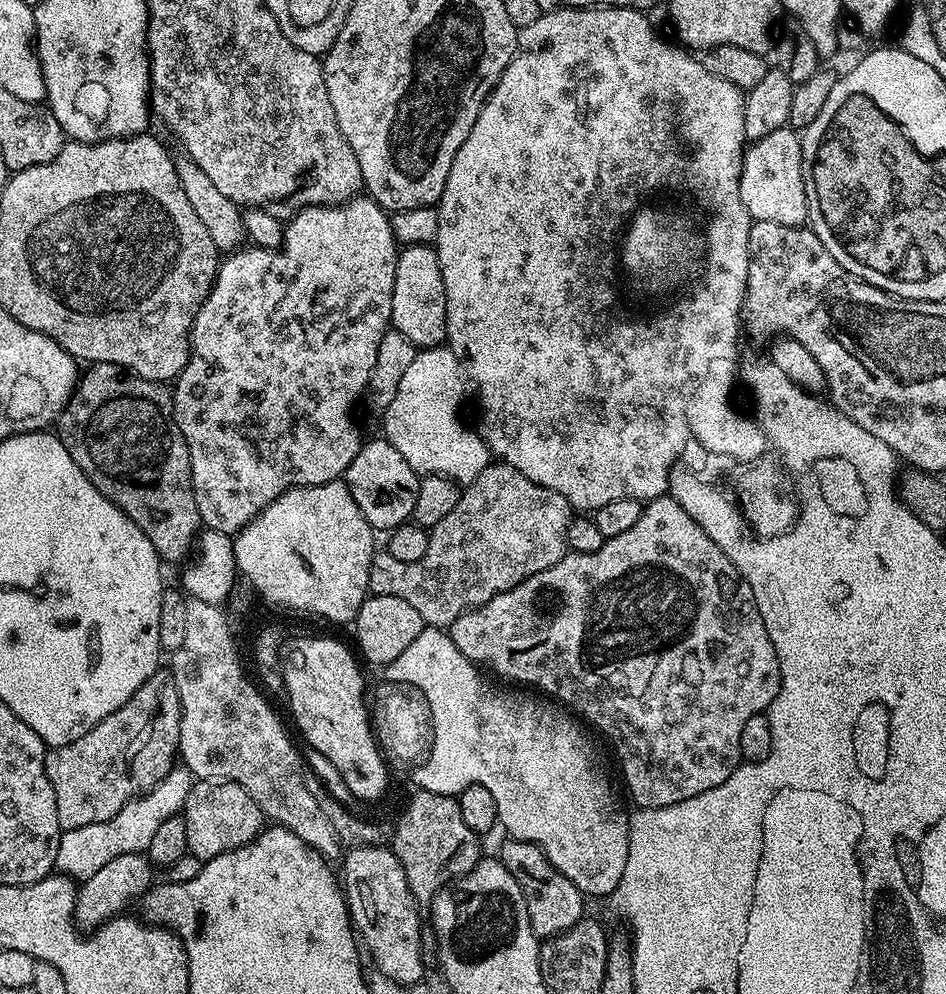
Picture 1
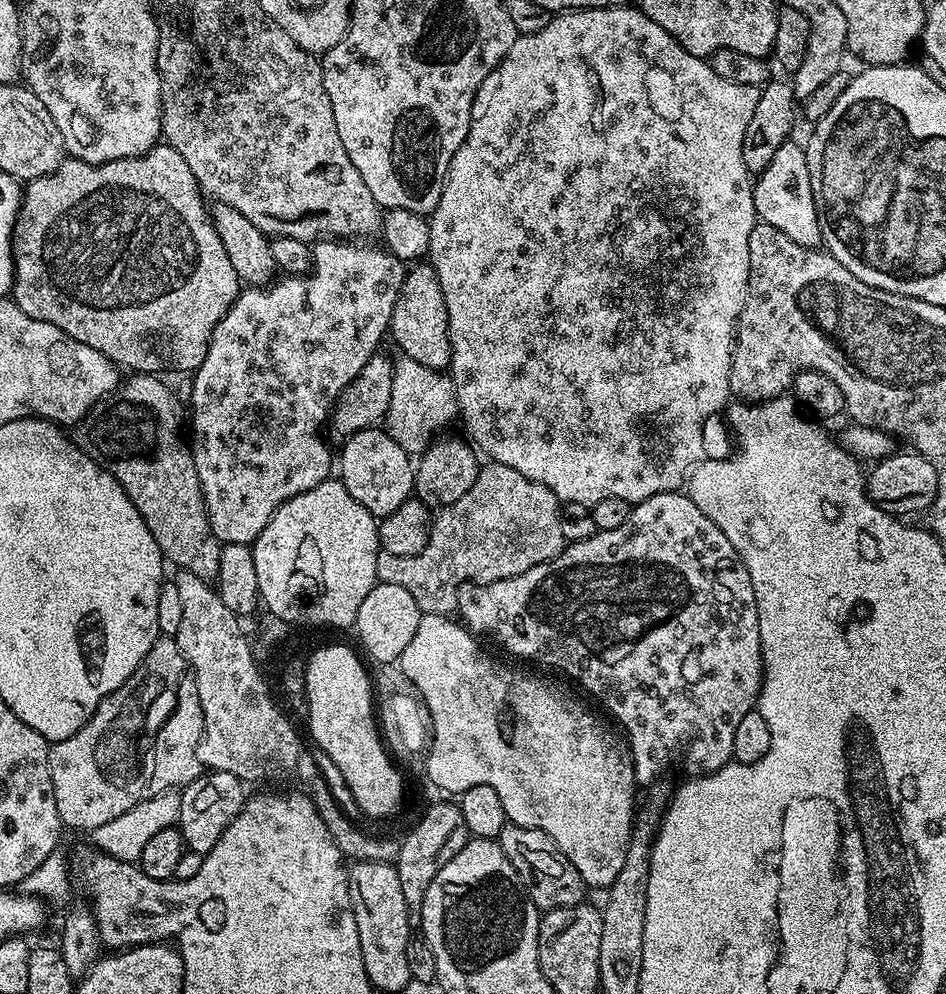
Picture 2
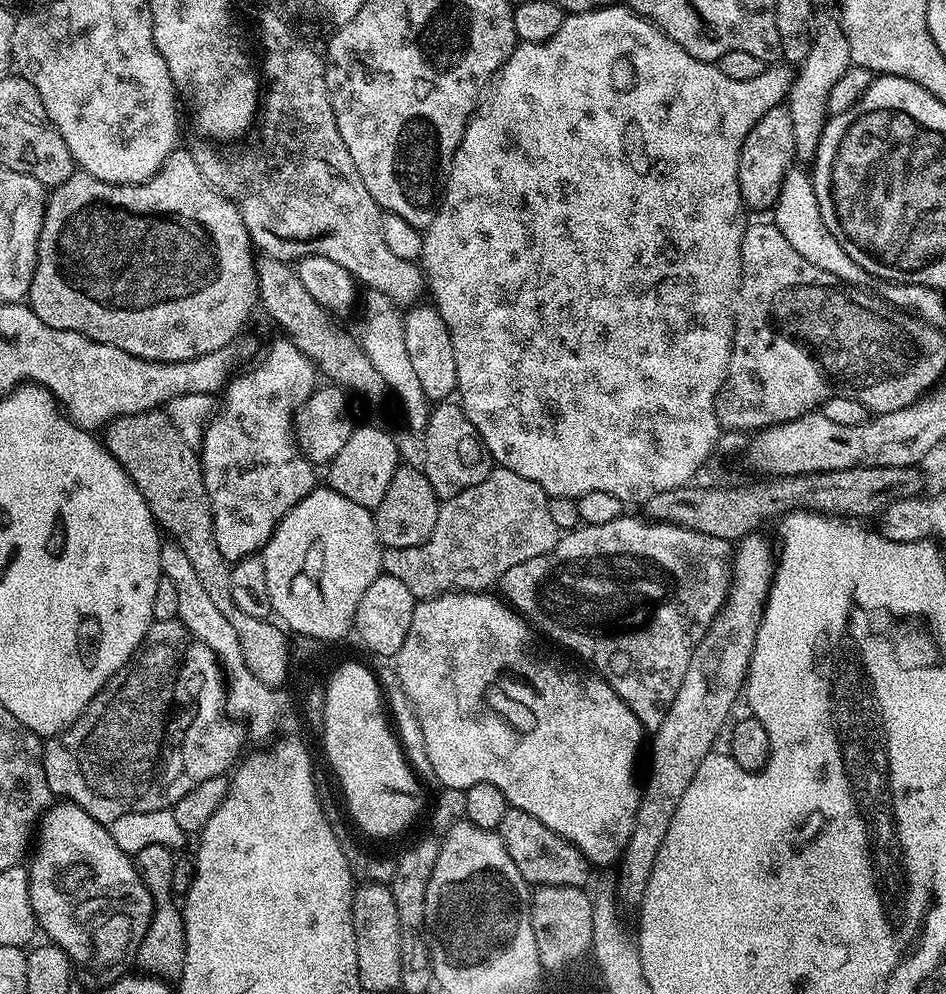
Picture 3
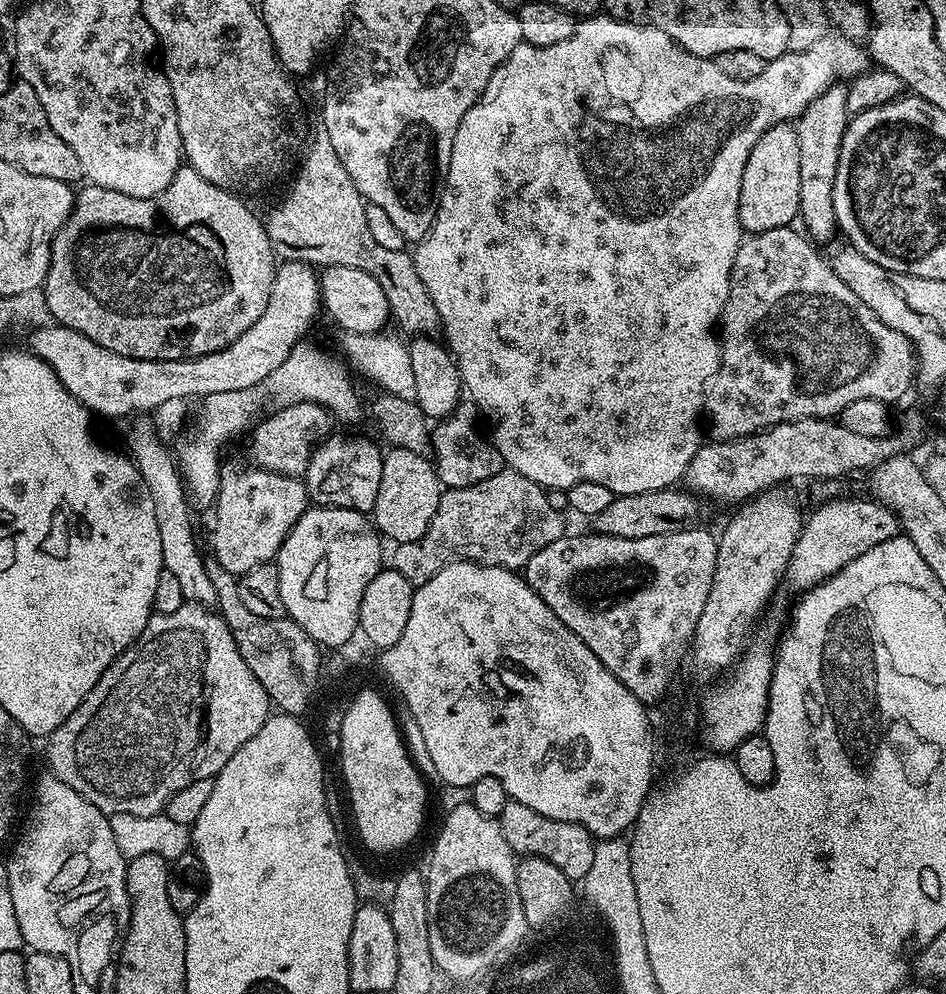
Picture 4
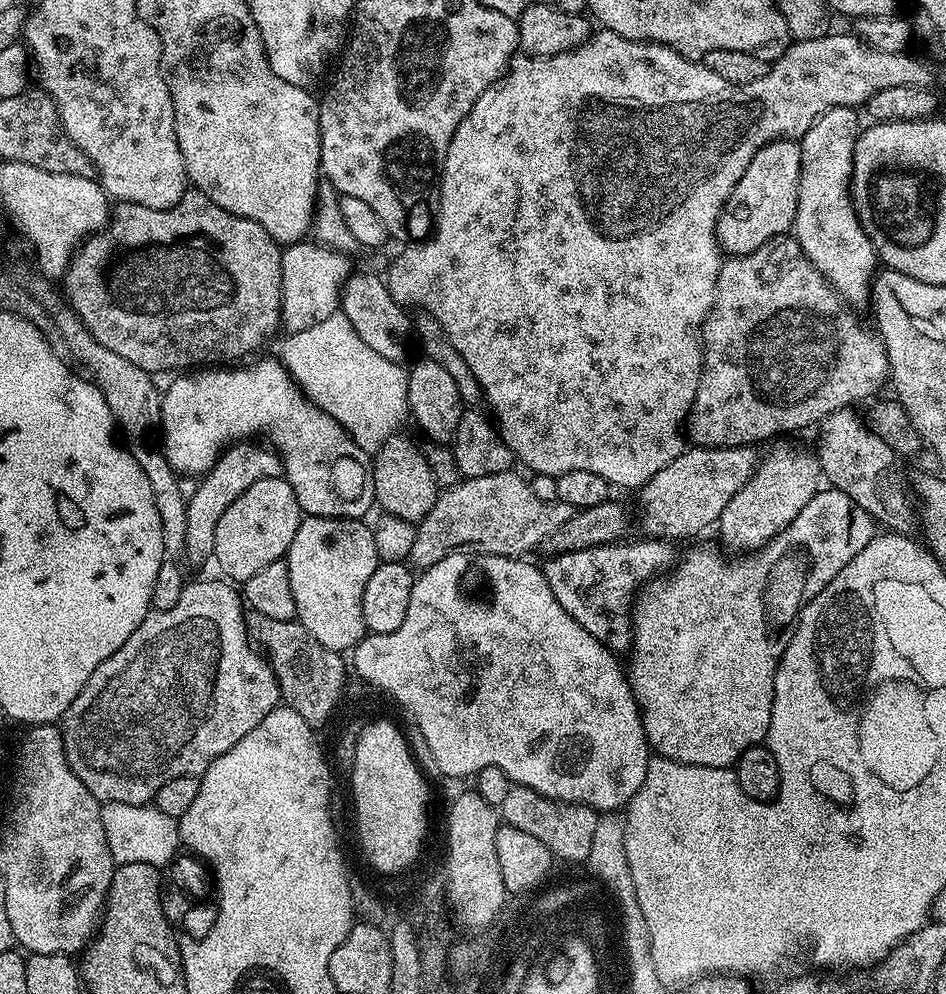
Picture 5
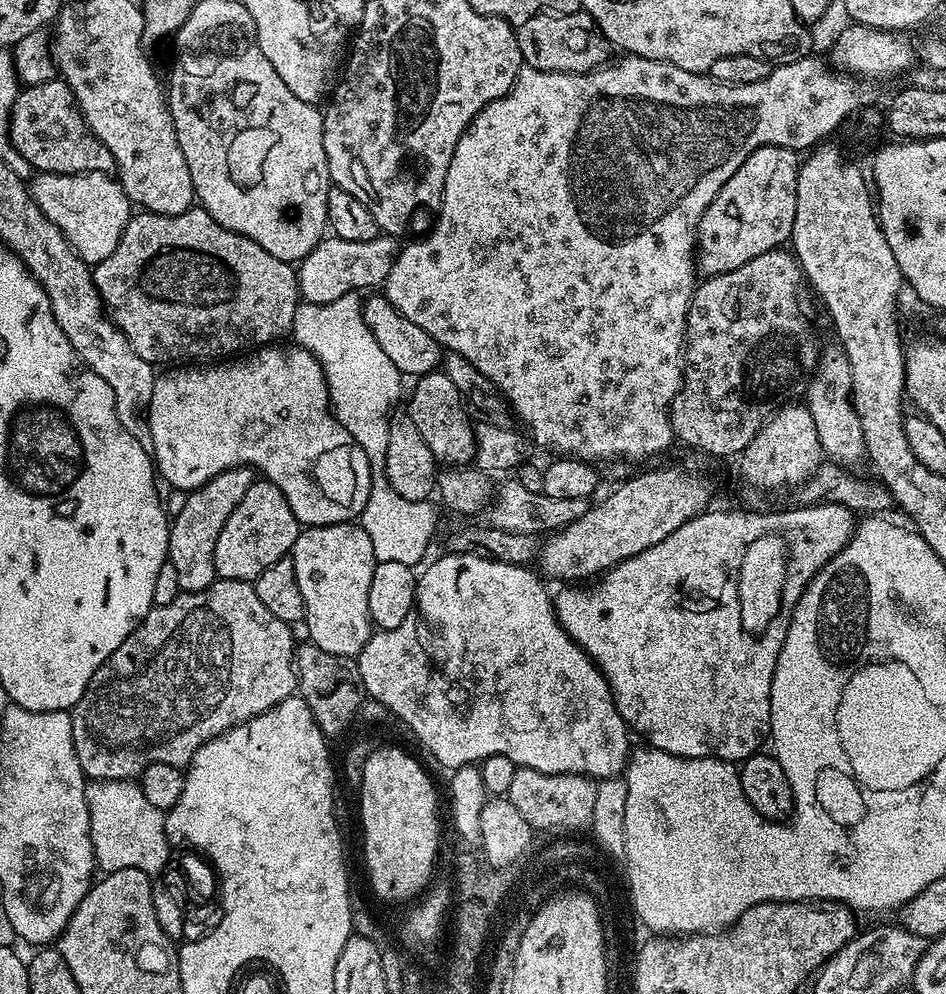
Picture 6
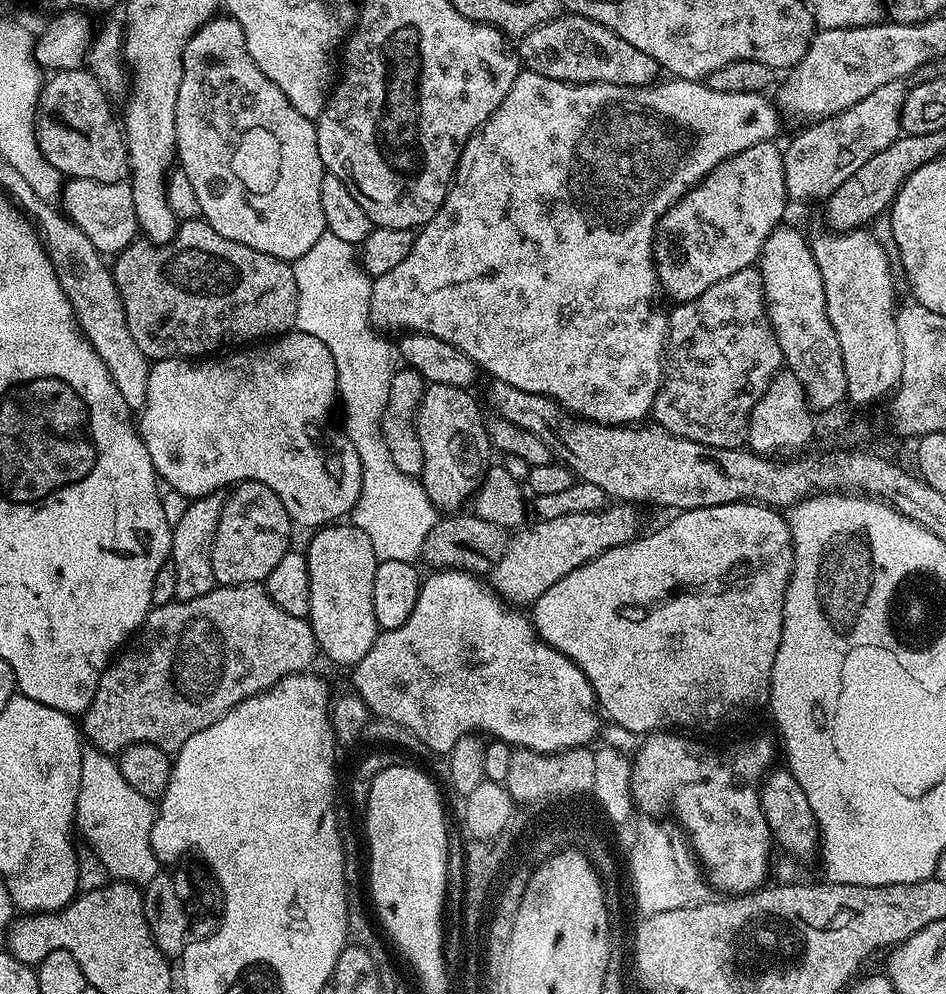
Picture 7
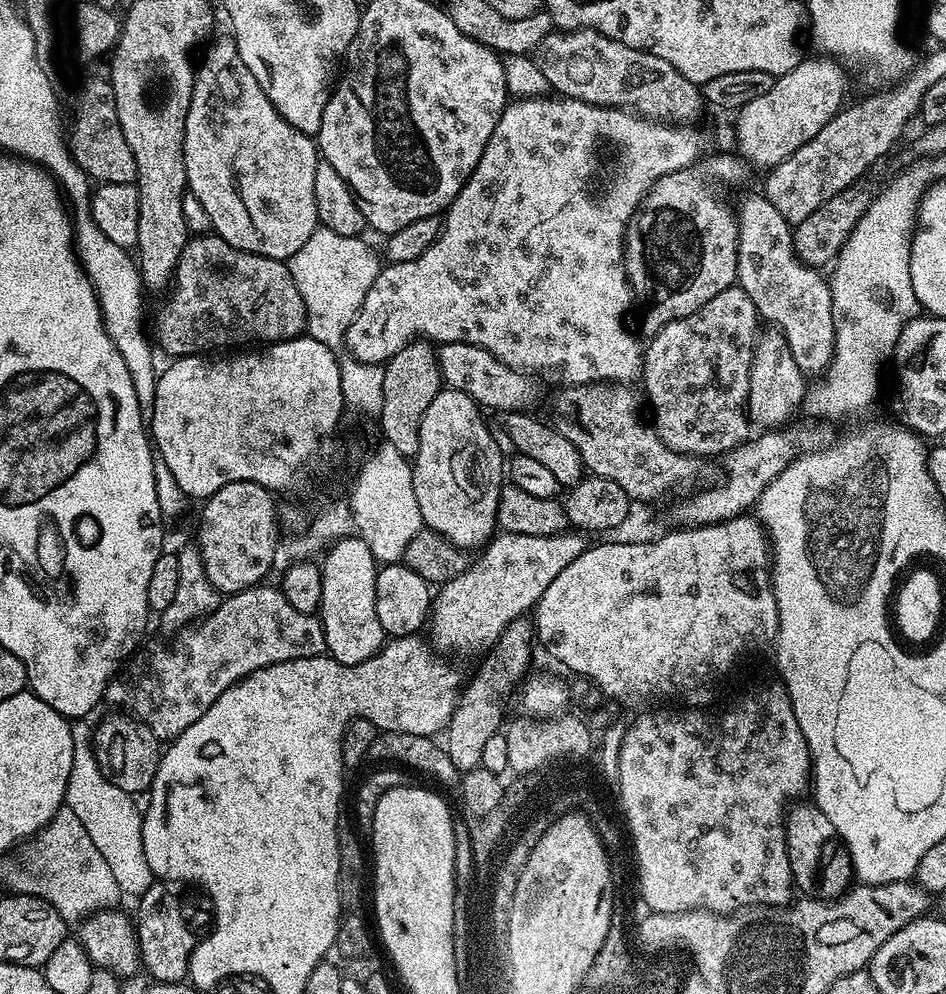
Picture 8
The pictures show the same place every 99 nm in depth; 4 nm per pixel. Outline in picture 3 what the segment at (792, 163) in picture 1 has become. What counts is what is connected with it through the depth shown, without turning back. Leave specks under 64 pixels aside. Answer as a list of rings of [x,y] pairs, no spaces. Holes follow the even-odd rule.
[[[799,167],[789,168],[782,184],[782,190],[776,199],[774,209],[776,228],[782,230],[782,238],[786,238],[786,242],[790,242],[790,246],[794,246],[794,250],[798,250],[798,254],[802,254],[806,262],[810,262],[810,266],[818,266],[818,270],[826,270],[826,274],[834,274],[841,282],[853,289],[859,290],[859,288],[866,287],[870,283],[868,271],[858,266],[858,262],[854,262],[854,258],[846,254],[838,238],[834,238],[830,230],[826,230],[820,217],[820,207],[818,198],[814,194],[812,177],[805,169],[803,172]]]

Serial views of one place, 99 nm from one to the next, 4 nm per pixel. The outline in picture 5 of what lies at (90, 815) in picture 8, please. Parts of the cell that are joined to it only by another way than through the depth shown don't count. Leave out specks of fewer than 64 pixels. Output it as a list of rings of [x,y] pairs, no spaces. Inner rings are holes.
[[[104,804],[98,812],[98,828],[104,831],[104,844],[117,865],[126,862],[146,862],[163,869],[177,859],[181,851],[180,826],[177,817],[162,814],[152,804]],[[177,851],[177,852],[176,852]]]

